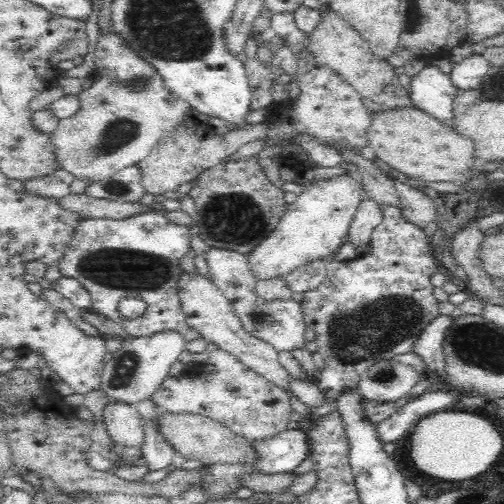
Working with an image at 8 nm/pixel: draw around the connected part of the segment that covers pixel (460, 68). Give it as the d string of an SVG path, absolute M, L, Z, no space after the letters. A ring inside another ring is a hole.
M473 54L458 63L453 63L448 75L452 84L461 92L477 87L489 68L489 64L482 55Z

